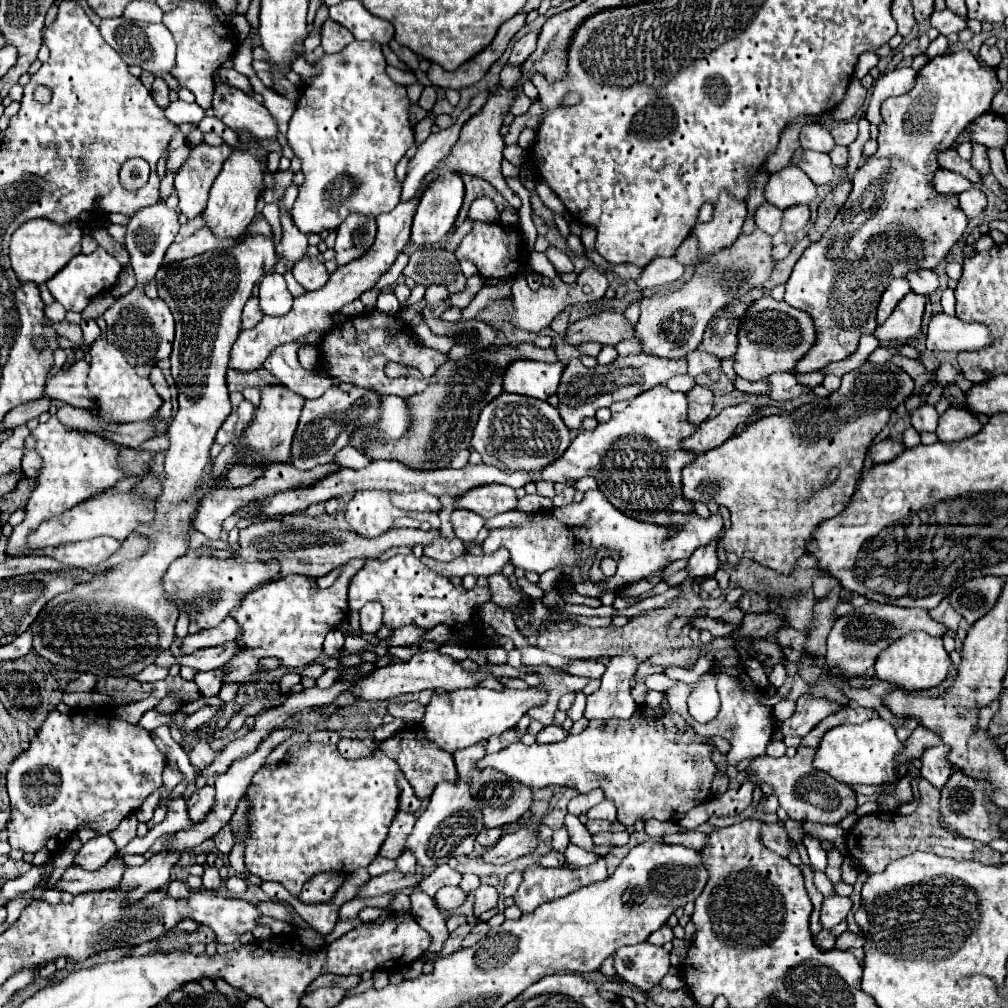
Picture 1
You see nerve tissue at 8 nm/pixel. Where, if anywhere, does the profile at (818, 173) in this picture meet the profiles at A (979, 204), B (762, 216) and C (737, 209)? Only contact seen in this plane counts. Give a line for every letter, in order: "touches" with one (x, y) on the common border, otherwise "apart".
A: apart
B: apart
C: apart

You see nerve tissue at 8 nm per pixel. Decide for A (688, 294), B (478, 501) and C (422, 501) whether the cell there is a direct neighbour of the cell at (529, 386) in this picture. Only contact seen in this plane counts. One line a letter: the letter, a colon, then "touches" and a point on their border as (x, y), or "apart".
A: apart
B: apart
C: apart

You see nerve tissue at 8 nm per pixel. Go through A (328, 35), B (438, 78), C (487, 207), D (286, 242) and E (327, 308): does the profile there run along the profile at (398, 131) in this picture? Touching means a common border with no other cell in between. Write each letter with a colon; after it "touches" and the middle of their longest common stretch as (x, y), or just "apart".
A: touches (341, 49)
B: apart
C: apart
D: touches (297, 226)
E: touches (388, 210)

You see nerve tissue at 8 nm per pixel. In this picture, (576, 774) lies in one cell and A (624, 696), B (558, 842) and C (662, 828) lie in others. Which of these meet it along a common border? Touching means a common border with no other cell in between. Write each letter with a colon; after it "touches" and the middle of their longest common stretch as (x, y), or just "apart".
A: touches (615, 717)
B: apart
C: touches (662, 820)

